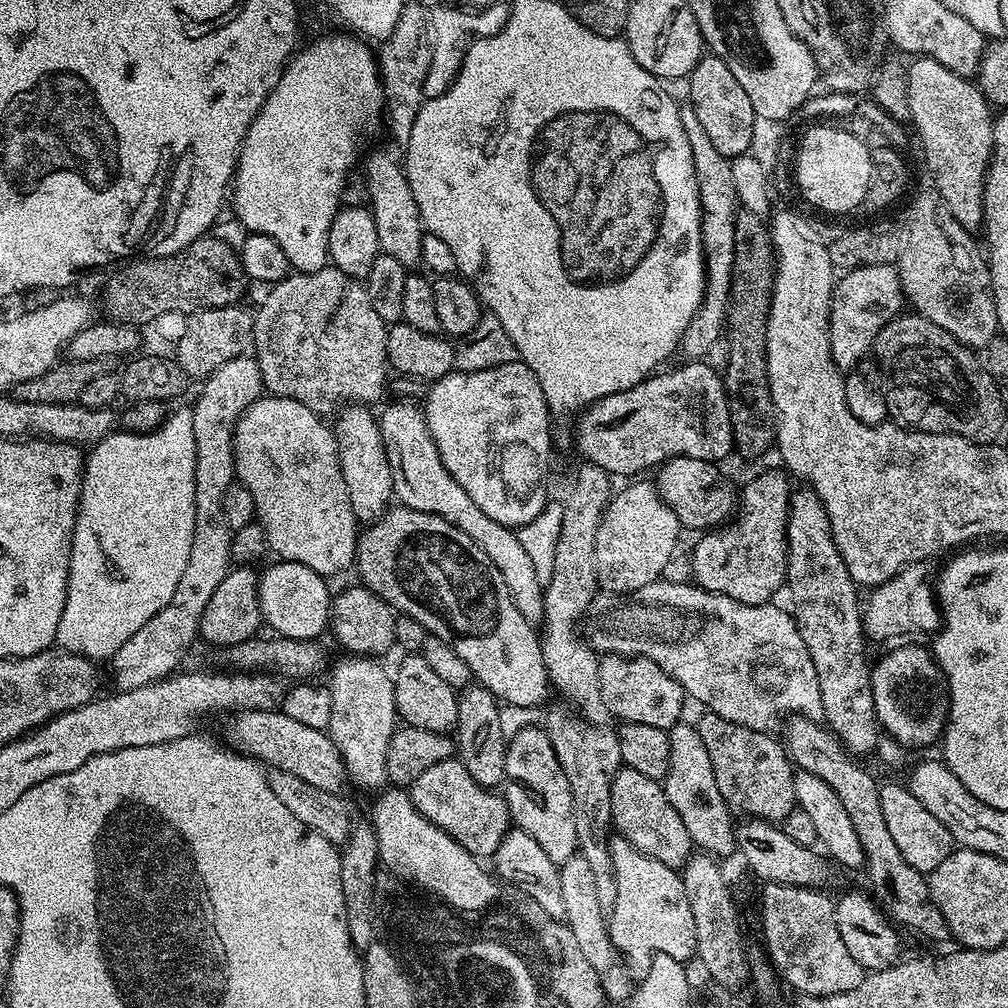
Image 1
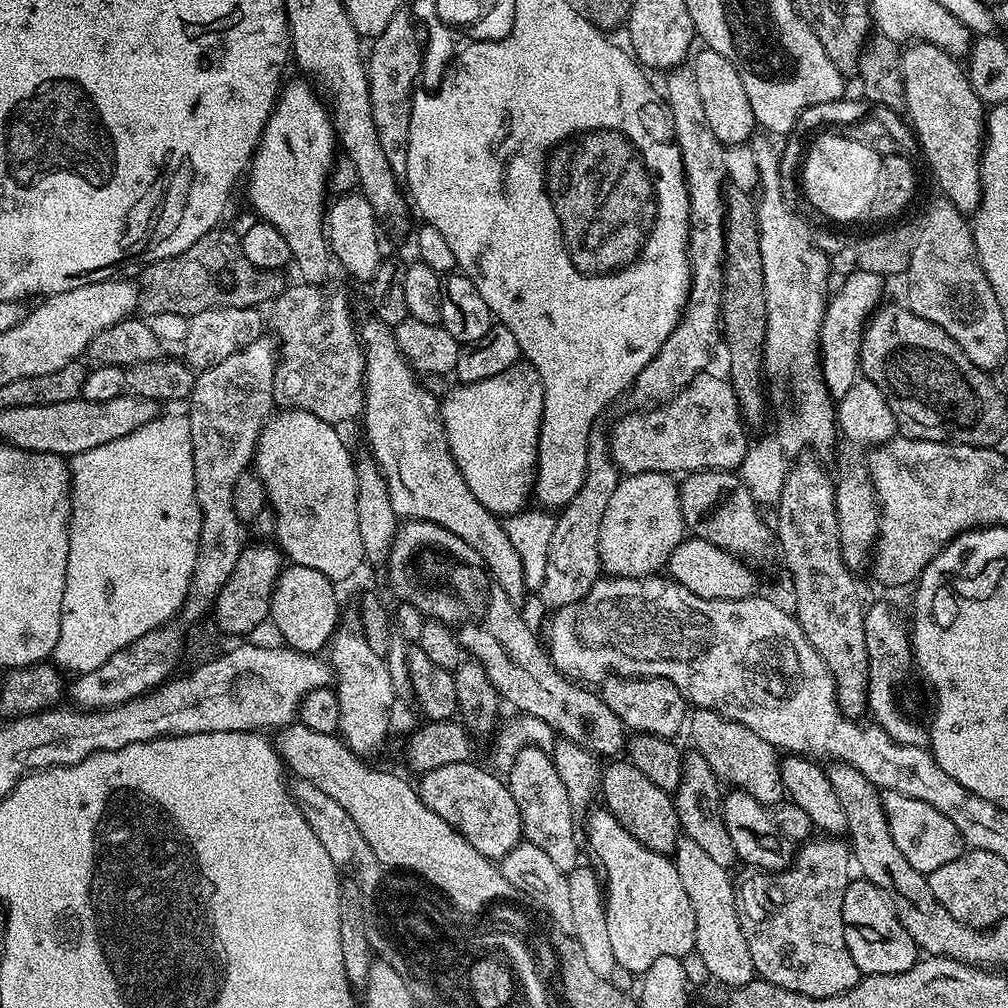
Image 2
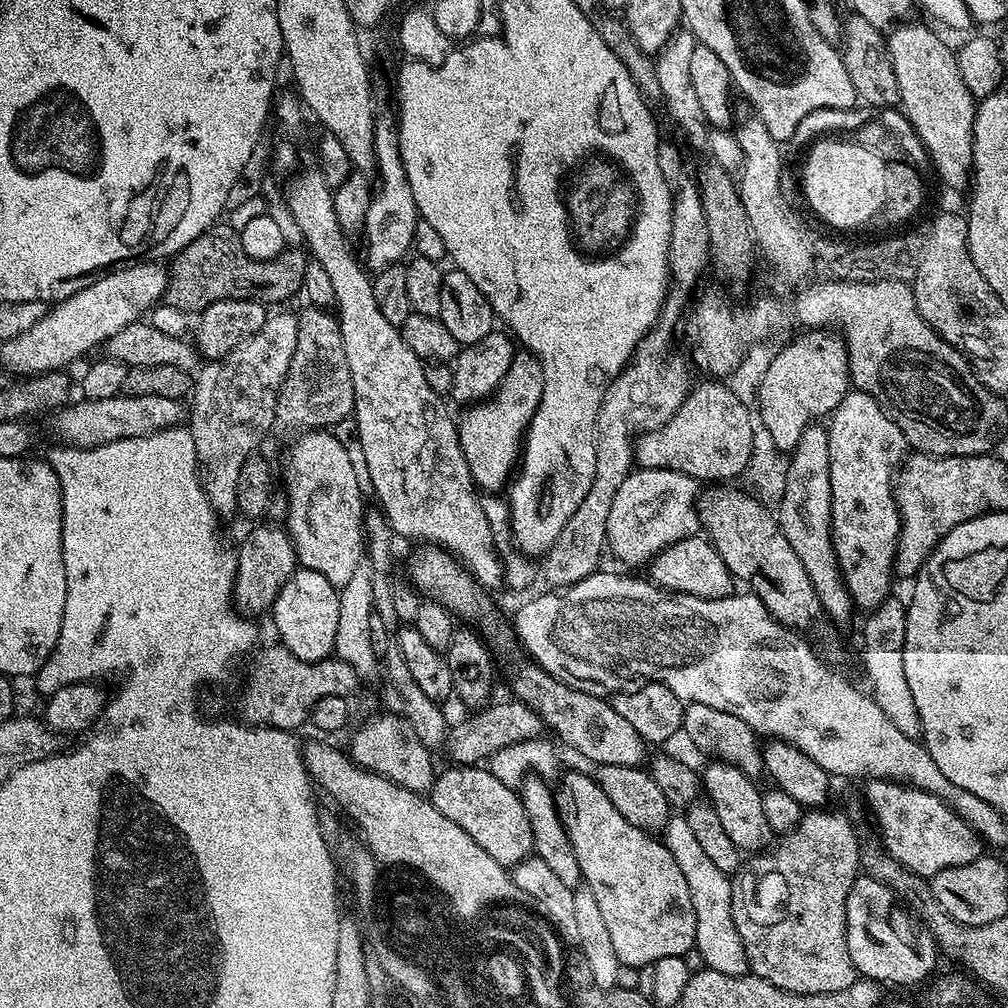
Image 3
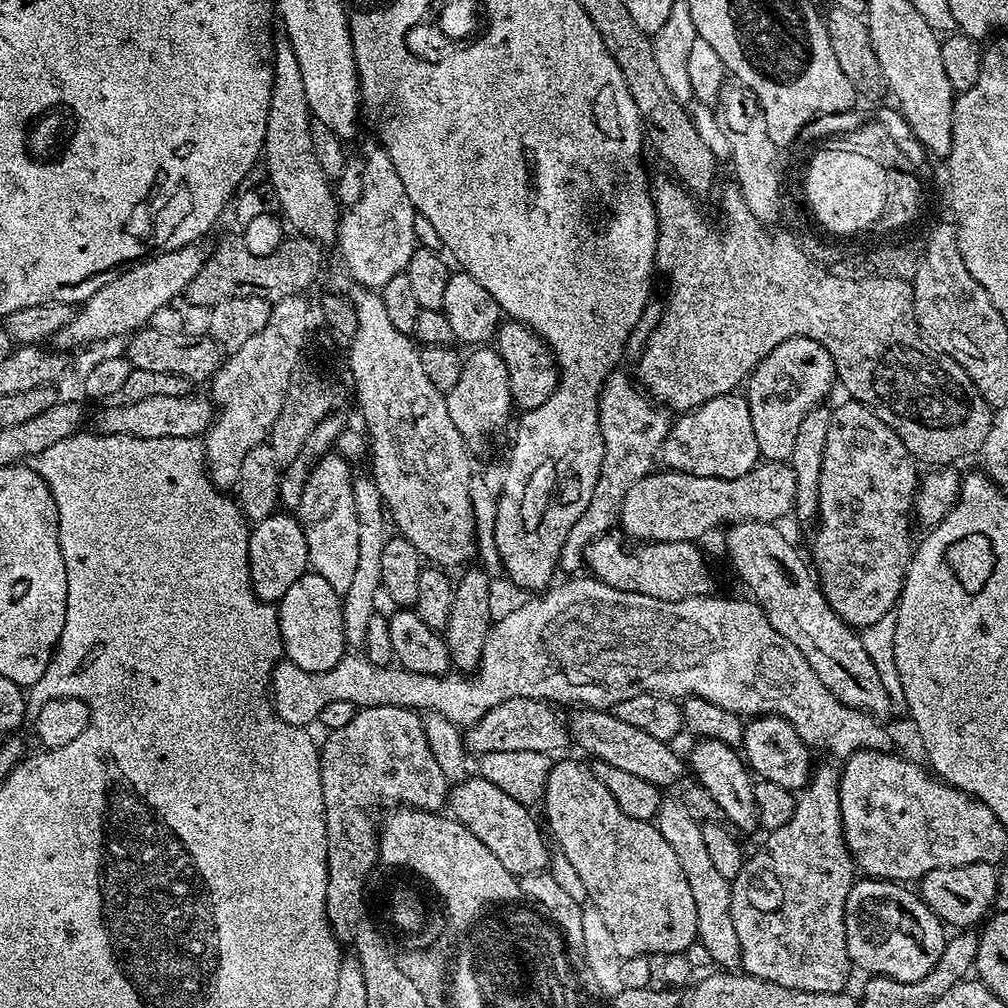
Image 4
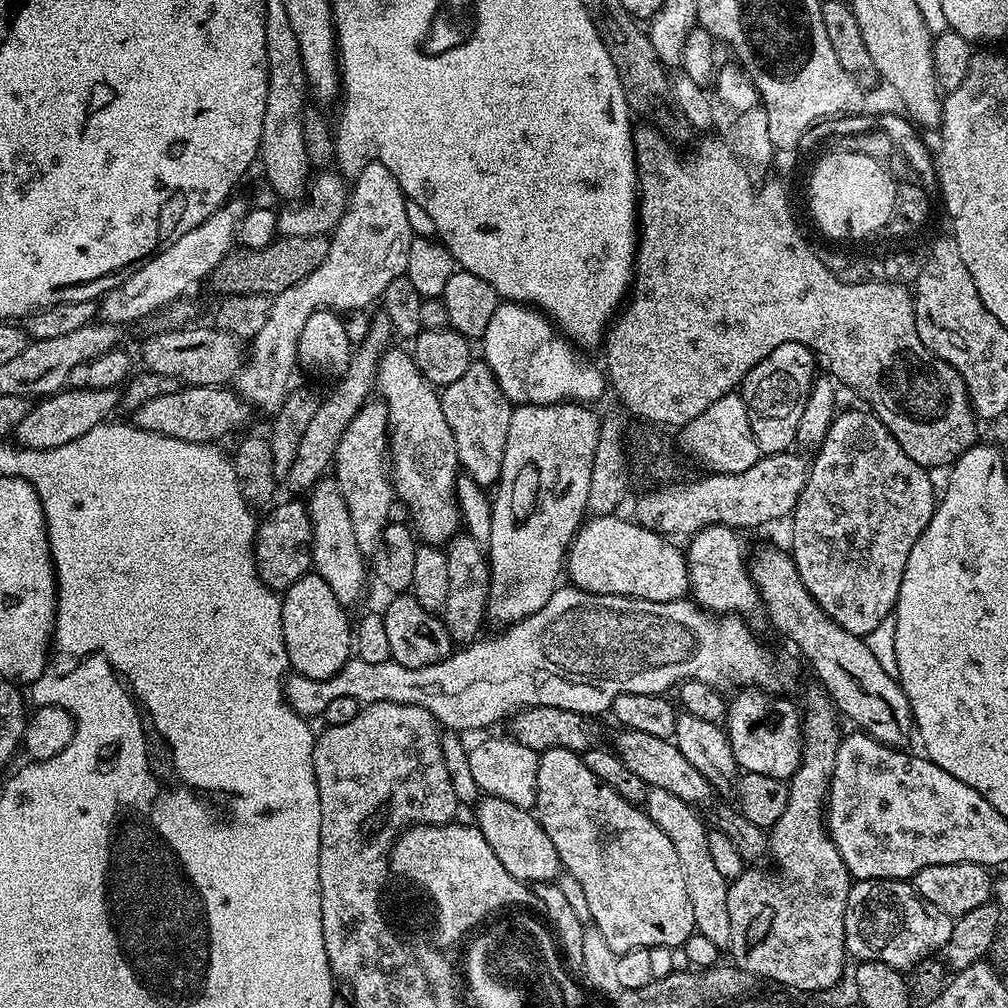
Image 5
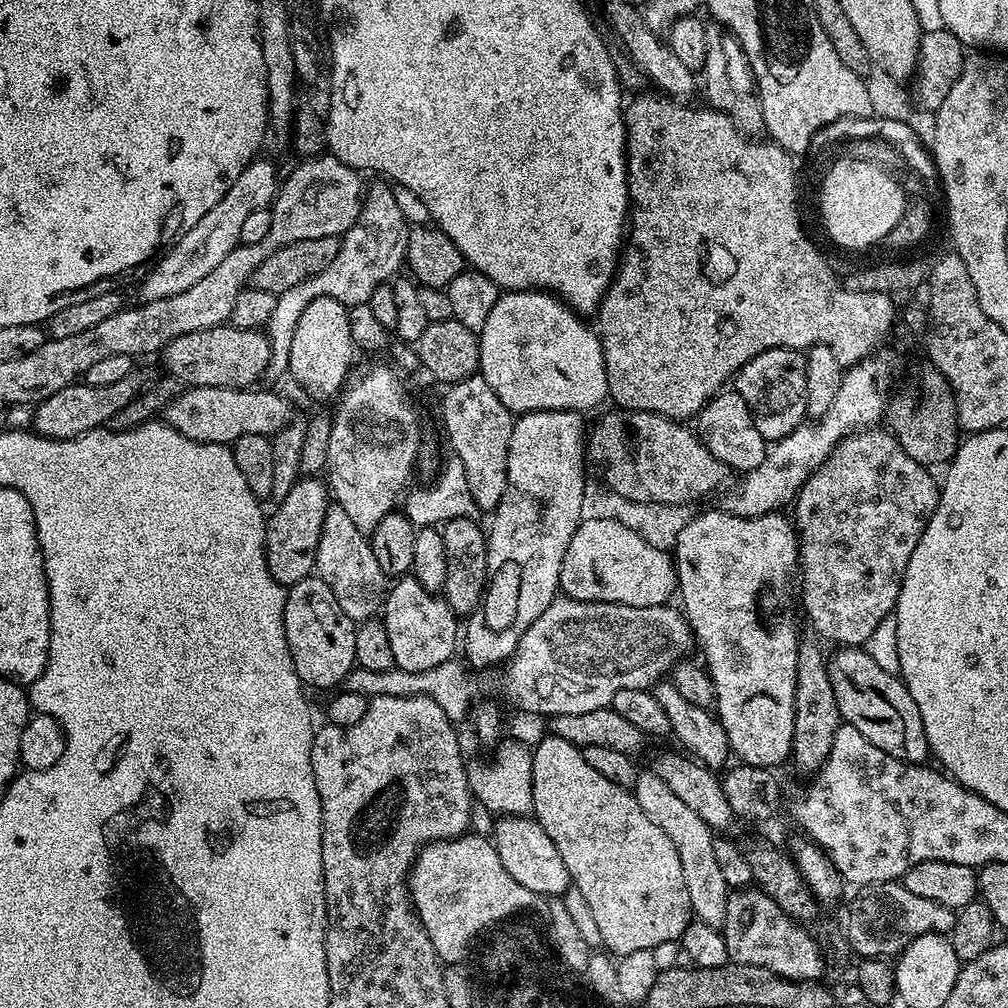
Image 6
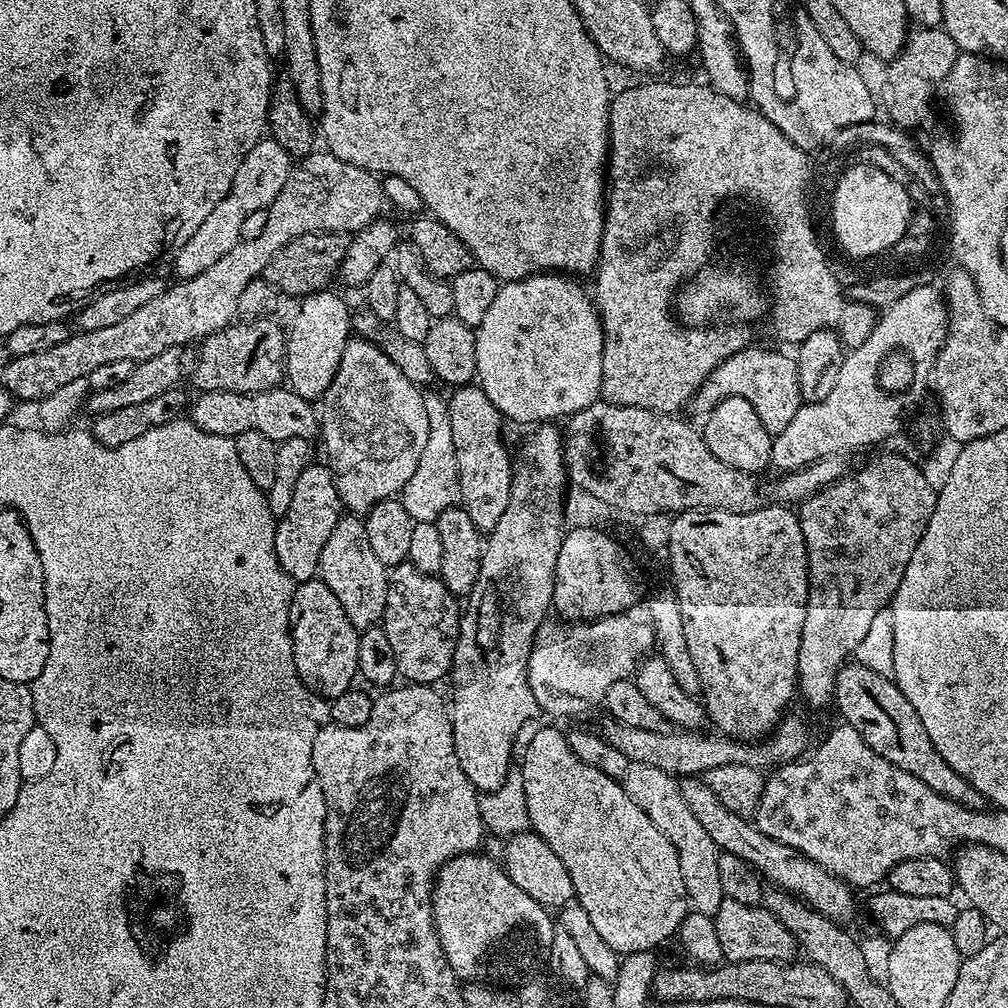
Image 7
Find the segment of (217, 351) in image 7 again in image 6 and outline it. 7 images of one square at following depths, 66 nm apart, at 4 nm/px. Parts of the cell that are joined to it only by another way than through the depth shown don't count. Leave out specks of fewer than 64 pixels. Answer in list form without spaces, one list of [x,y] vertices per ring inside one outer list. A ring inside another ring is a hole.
[[[221,326],[194,330],[194,334],[182,334],[174,338],[162,350],[163,371],[175,376],[181,385],[190,388],[218,386],[219,388],[251,388],[261,375],[267,373],[270,362],[270,342],[258,328],[234,328]]]

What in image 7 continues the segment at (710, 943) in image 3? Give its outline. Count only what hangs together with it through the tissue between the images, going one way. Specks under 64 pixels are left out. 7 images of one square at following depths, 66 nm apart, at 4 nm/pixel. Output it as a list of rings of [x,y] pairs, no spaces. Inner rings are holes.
[[[629,764],[622,783],[626,794],[630,794],[634,803],[642,809],[642,814],[646,814],[646,818],[650,818],[650,822],[654,822],[654,826],[666,834],[670,846],[674,846],[678,854],[678,866],[682,866],[682,882],[686,886],[691,911],[715,917],[718,906],[722,906],[726,898],[718,875],[721,851],[710,834],[706,834],[702,822],[694,818],[694,810],[690,810],[686,798],[682,796],[680,780],[666,770],[658,770],[658,766]]]

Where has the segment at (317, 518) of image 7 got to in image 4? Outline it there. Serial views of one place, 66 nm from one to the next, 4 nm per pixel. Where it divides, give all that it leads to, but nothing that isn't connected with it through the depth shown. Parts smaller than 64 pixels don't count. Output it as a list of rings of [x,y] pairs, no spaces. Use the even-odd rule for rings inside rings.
[[[277,510],[255,521],[248,533],[248,568],[252,572],[252,589],[260,600],[276,604],[310,568],[306,536],[295,515]]]

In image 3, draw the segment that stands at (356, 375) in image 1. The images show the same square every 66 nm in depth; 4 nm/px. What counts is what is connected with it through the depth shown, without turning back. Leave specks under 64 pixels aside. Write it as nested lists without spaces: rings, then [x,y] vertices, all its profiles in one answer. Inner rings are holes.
[[[308,308],[304,313],[299,313],[294,358],[290,358],[290,370],[286,370],[276,403],[275,427],[284,432],[299,434],[324,430],[332,426],[328,424],[340,424],[347,416],[349,419],[353,415],[356,395],[340,333],[340,321],[329,312]]]

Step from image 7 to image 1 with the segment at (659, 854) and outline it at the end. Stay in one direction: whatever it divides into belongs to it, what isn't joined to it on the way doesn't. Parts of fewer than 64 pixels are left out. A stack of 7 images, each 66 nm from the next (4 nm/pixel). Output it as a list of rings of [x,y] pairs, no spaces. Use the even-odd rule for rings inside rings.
[[[616,834],[608,841],[610,858],[614,866],[614,882],[618,886],[618,894],[614,898],[614,906],[606,923],[612,945],[617,953],[628,960],[651,961],[653,956],[668,954],[674,959],[685,962],[696,955],[696,931],[694,930],[694,914],[690,914],[690,902],[686,902],[683,875],[670,866],[662,866],[662,862],[654,862],[654,858],[646,858],[626,838]]]

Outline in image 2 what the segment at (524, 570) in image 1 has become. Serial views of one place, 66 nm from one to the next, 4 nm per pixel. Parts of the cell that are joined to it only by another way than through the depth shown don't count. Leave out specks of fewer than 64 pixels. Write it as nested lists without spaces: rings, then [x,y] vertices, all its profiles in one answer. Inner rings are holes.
[[[368,318],[358,328],[361,345],[364,349],[364,410],[362,421],[368,431],[368,444],[372,447],[371,459],[383,472],[390,490],[390,506],[394,506],[397,517],[409,520],[425,520],[450,530],[472,547],[482,558],[485,568],[492,574],[493,580],[502,590],[506,590],[513,602],[520,602],[526,587],[522,560],[514,543],[510,542],[504,529],[501,517],[495,516],[474,494],[470,494],[470,486],[466,486],[466,478],[462,478],[462,470],[452,457],[448,439],[444,433],[444,419],[440,416],[440,400],[430,393],[422,383],[421,377],[413,372],[406,358],[398,350],[393,329],[381,320]]]

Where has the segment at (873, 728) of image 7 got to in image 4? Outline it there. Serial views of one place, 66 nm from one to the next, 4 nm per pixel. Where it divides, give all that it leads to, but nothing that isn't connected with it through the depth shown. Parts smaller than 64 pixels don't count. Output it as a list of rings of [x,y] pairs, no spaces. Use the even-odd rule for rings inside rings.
[[[739,520],[727,529],[724,544],[728,547],[728,560],[740,580],[749,588],[751,599],[760,605],[766,614],[770,626],[786,638],[786,642],[794,642],[798,650],[802,650],[802,658],[810,663],[823,685],[844,704],[851,708],[860,708],[870,716],[884,718],[894,701],[886,694],[886,686],[882,686],[882,678],[878,678],[878,670],[874,670],[874,662],[870,662],[870,654],[866,654],[864,637],[852,625],[847,624],[841,616],[826,602],[819,583],[810,567],[809,561],[800,557],[800,552],[779,532],[775,523],[767,524],[761,520]]]

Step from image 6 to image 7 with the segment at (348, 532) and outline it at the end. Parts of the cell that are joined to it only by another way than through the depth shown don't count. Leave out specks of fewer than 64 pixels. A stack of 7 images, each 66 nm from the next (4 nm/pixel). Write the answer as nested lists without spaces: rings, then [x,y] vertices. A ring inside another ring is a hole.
[[[341,515],[338,526],[326,538],[326,546],[322,546],[320,571],[318,579],[330,586],[334,598],[342,602],[342,610],[346,610],[346,618],[358,630],[375,628],[383,621],[386,610],[386,590],[388,589],[389,569],[374,555],[370,546],[370,538],[366,538],[364,521],[359,515]]]

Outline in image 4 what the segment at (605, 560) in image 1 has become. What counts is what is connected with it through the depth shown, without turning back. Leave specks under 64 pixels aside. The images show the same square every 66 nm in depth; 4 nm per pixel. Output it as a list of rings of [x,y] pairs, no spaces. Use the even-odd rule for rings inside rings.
[[[764,462],[742,474],[742,478],[729,480],[656,470],[630,486],[620,507],[618,524],[624,527],[623,535],[633,536],[631,539],[636,542],[696,542],[699,536],[714,531],[719,524],[731,526],[739,520],[780,522],[795,506],[794,470],[788,462]]]

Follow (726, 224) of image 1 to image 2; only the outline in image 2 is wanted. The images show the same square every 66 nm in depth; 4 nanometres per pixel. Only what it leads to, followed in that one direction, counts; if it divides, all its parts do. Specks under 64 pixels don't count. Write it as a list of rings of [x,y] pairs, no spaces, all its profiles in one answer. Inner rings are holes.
[[[681,66],[669,71],[666,103],[672,115],[672,129],[680,157],[684,163],[684,181],[688,187],[688,263],[690,283],[688,303],[680,322],[666,338],[658,354],[644,367],[642,374],[632,384],[630,397],[633,405],[656,406],[675,398],[712,360],[712,351],[722,340],[722,309],[724,307],[724,197],[726,195],[725,145],[714,138],[710,122],[706,122],[706,110],[702,110],[702,98],[698,95],[698,82],[691,67]]]

